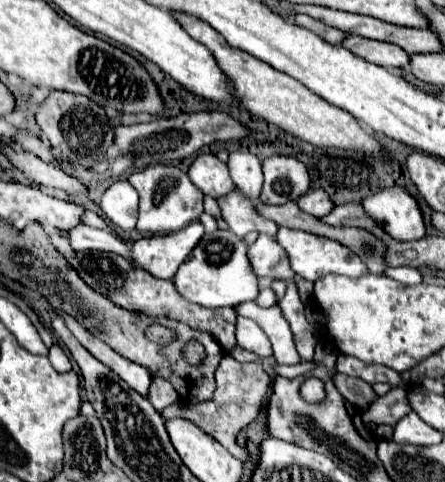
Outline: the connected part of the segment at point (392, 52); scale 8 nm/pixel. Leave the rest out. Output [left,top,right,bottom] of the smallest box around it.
[343,35,411,75]

